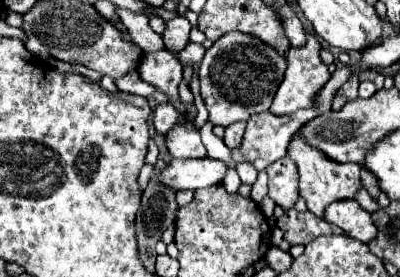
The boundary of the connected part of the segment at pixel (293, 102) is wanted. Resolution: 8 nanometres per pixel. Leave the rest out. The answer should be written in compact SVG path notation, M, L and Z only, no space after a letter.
M315 34L307 36L307 42L301 48L293 48L287 52L287 70L285 70L285 78L275 94L275 100L271 104L271 112L273 114L293 114L297 110L303 108L317 108L317 96L319 90L329 82L331 74L327 70L327 64L323 64L321 56L321 44L317 40Z

